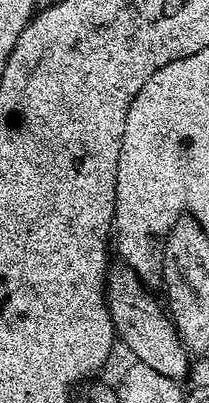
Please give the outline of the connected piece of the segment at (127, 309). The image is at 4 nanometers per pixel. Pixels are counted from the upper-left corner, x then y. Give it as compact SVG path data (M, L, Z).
M112 265L106 276L106 302L112 324L116 326L119 342L125 343L132 350L131 358L138 363L145 363L163 376L183 380L188 371L189 352L185 351L172 320L163 306L156 304L152 295L144 292L145 284L130 268Z

